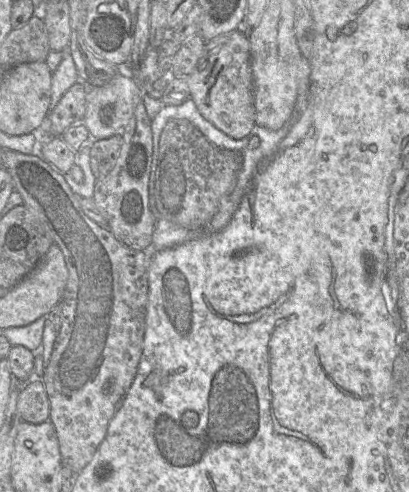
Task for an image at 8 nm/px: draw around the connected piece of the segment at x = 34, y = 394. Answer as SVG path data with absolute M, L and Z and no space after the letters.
M34 381L20 390L17 411L23 422L40 424L49 420L50 404L42 381Z

